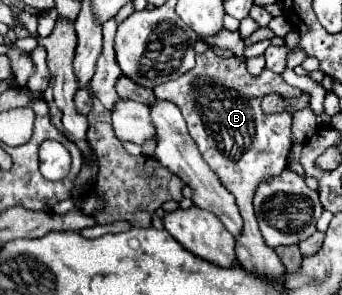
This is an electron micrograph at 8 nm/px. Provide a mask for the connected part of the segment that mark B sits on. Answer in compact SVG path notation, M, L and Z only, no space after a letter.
M207 49L205 53L197 55L197 63L189 73L167 81L153 91L159 99L179 105L189 133L201 151L201 157L237 199L243 217L241 237L235 245L237 261L247 269L257 271L259 275L263 273L263 277L281 277L285 267L279 261L275 249L267 247L259 233L253 211L253 193L263 179L279 175L287 167L287 157L293 145L291 113L285 111L277 115L265 115L261 111L261 99L267 93L299 97L301 89L287 85L281 75L269 69L265 69L261 77L251 77L245 63L241 63L237 57L221 59Z

